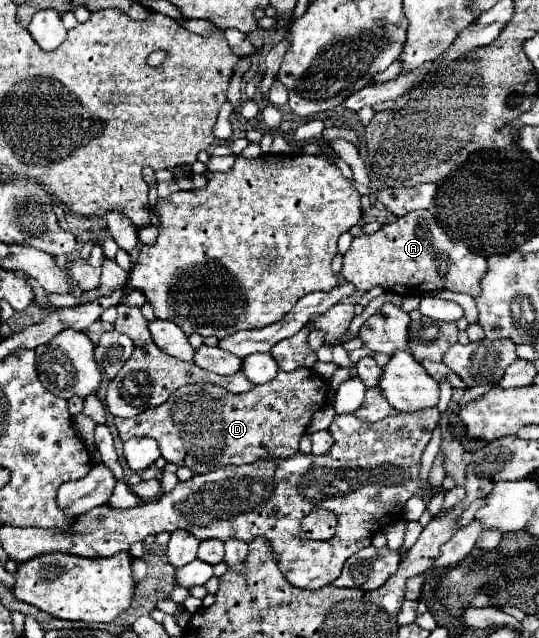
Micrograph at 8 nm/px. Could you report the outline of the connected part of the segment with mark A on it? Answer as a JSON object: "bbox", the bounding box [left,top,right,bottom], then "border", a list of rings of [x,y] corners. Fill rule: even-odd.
{"bbox":[342,210,487,298],"border":[[[416,210],[384,224],[384,228],[374,234],[354,236],[344,254],[342,276],[344,280],[354,282],[360,292],[382,288],[386,292],[408,296],[408,292],[430,294],[452,290],[476,298],[476,294],[480,294],[480,276],[484,276],[487,264],[487,258],[472,252],[468,244],[446,238],[444,230],[428,210]]]}

